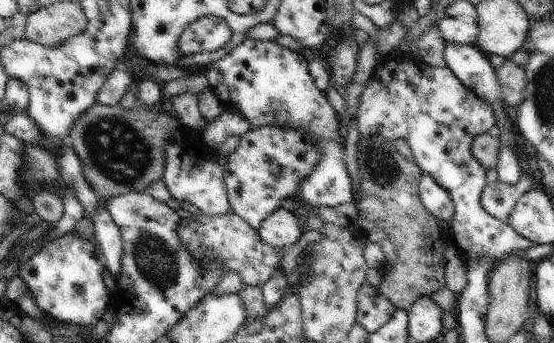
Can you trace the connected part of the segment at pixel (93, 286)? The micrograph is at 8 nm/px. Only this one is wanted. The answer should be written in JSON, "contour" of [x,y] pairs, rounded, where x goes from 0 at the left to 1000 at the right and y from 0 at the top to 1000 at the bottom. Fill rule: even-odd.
{"contour":[[[134,673],[94,697],[31,784],[32,808],[47,828],[63,886],[101,936],[148,953],[170,953],[200,892],[184,799],[188,764],[171,743],[181,720],[170,694],[152,694]]]}

